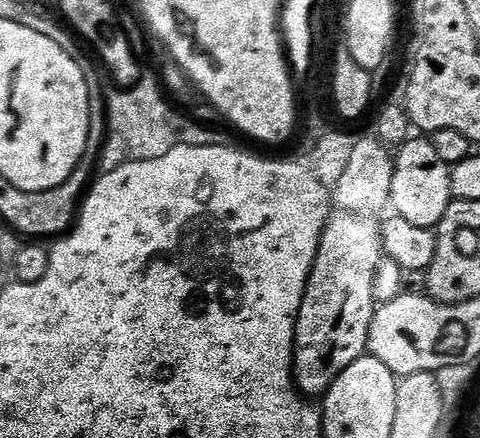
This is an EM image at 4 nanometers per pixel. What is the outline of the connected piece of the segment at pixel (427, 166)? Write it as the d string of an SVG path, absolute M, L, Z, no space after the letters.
M415 136L404 141L394 154L395 170L393 171L389 205L394 216L413 223L413 227L434 230L441 223L445 211L453 200L449 187L451 166L445 164L437 156L433 143L426 136Z

